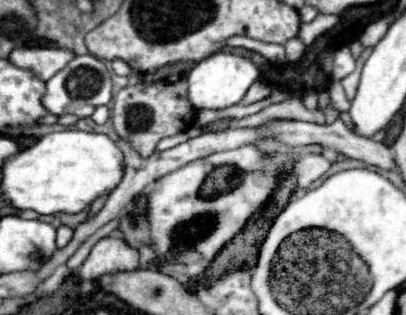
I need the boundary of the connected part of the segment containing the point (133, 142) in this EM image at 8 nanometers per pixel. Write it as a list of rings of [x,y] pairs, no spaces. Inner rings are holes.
[[[171,75],[157,83],[137,83],[121,89],[113,103],[113,129],[119,139],[127,141],[141,157],[149,157],[163,137],[187,131],[195,123],[195,109],[187,97],[187,75]]]

